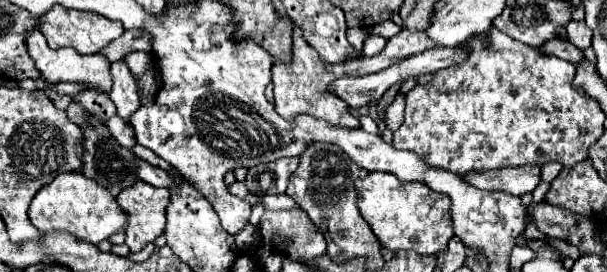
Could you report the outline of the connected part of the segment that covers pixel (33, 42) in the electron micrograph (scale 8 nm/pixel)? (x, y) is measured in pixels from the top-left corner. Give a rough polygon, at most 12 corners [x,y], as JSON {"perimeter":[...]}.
{"perimeter":[[34,27],[28,55],[48,81],[88,83],[108,93],[110,63],[72,47],[52,51]]}

